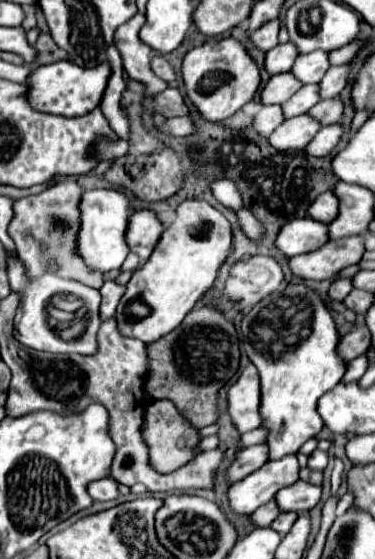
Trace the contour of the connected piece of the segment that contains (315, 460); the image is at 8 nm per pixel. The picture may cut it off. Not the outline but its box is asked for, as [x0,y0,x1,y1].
[308,450,328,470]

